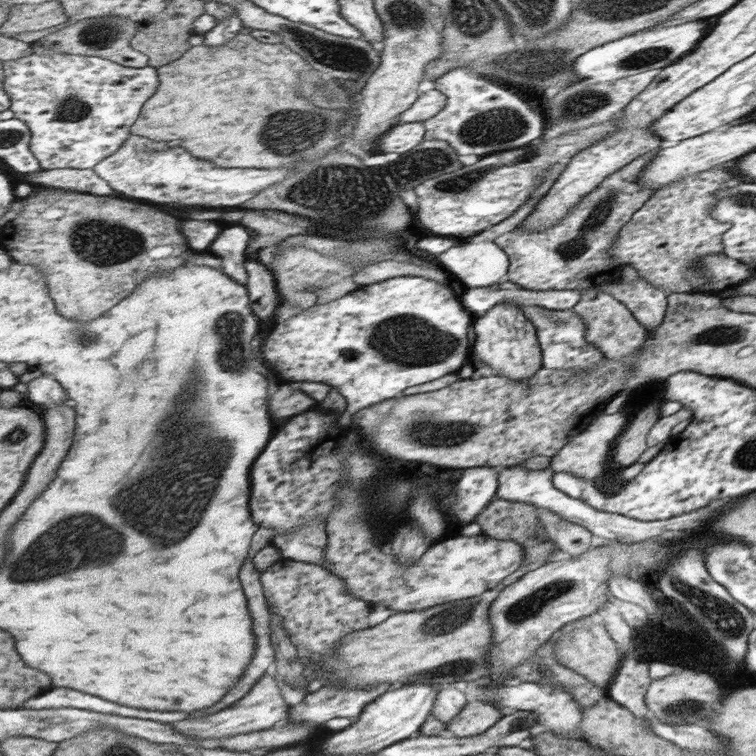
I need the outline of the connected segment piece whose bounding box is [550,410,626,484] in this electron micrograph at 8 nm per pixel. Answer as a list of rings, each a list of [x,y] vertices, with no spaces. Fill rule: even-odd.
[[[621,410],[614,414],[603,414],[581,434],[578,434],[578,437],[574,437],[569,444],[558,451],[554,458],[551,458],[550,468],[555,473],[574,473],[574,475],[582,477],[586,484],[593,484],[596,480],[600,480],[598,476],[604,476],[604,466],[606,466],[610,448],[612,448],[614,440],[618,438],[618,434],[624,433],[624,426],[626,426],[626,416]]]

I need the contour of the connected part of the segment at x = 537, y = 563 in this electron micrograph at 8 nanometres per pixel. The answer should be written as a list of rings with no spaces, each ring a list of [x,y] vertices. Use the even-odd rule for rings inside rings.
[[[492,498],[492,500],[486,505],[486,508],[475,518],[481,526],[482,534],[489,537],[508,540],[515,538],[518,543],[521,543],[526,550],[526,558],[522,561],[522,572],[530,572],[531,570],[540,568],[543,564],[546,564],[552,560],[556,560],[557,557],[563,556],[562,552],[558,552],[554,556],[556,551],[556,544],[554,544],[546,534],[546,529],[542,524],[542,521],[538,519],[538,508],[535,505],[528,504],[525,506],[523,503],[513,503],[506,499]]]

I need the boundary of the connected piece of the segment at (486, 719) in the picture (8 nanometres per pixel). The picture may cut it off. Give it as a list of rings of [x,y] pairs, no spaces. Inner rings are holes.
[[[481,701],[467,702],[451,721],[445,723],[446,730],[443,736],[454,738],[479,736],[493,728],[501,718],[500,708],[494,704]]]

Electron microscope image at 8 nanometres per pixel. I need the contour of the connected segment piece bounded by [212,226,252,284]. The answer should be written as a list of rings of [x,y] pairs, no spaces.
[[[236,226],[230,230],[224,230],[220,240],[212,246],[216,254],[224,258],[224,268],[232,278],[244,280],[248,284],[248,270],[246,270],[246,250],[250,248],[250,234],[246,228]]]

